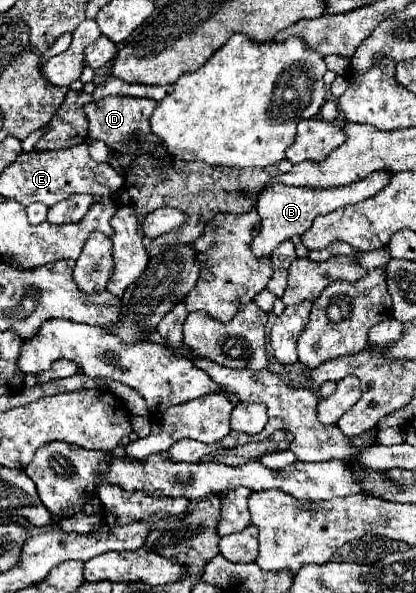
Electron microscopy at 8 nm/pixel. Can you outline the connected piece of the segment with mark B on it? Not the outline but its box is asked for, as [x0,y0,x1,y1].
[250,172,390,258]

